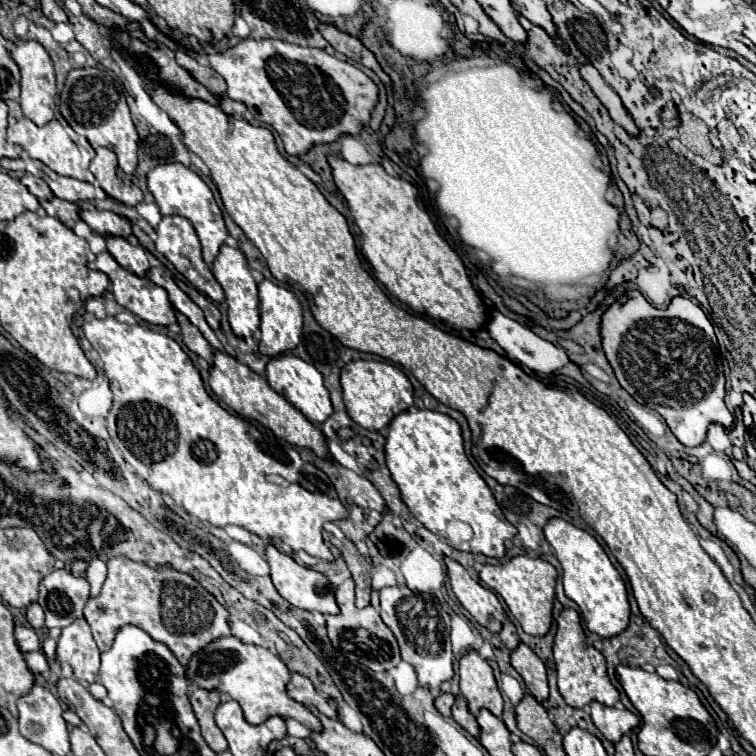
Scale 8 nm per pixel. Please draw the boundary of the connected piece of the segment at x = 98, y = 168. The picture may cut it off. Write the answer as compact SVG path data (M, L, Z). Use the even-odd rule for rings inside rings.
M96 148L96 156L90 162L90 172L96 176L100 188L124 206L136 206L142 202L142 190L130 182L120 170L116 154L108 148Z

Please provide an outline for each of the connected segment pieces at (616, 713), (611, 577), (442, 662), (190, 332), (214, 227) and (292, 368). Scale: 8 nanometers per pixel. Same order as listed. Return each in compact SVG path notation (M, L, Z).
M600 702L590 704L590 716L594 726L604 734L606 740L618 742L624 734L640 724L638 716L626 708L608 708Z
M550 518L548 524L544 526L544 536L554 548L554 554L562 566L564 592L570 600L578 604L586 628L602 638L612 638L622 630L626 630L630 616L626 584L620 572L610 562L604 548L598 544L598 540L586 530L580 530L562 518Z
M382 588L380 590L380 616L398 640L402 660L412 664L418 684L428 690L438 690L442 682L452 680L452 646L450 646L450 616L442 610L428 606L422 596L410 588Z
M176 312L176 320L178 320L178 326L182 330L182 340L188 346L188 350L202 356L208 364L212 364L214 350L212 350L212 346L208 346L206 338L200 334L200 330L196 330L196 326L192 326L192 322L188 322L188 318L184 318L184 314L180 314L180 312Z
M164 164L164 166L156 166L154 170L148 172L148 190L152 192L162 216L168 214L178 214L184 216L192 222L200 244L202 244L202 256L204 262L208 266L212 266L212 262L218 256L220 246L224 244L224 240L228 238L228 230L224 226L224 218L222 218L222 210L218 208L212 190L204 184L204 180L190 168L186 168L184 164Z
M282 354L282 356L270 358L266 364L266 380L270 388L280 392L296 410L300 410L306 416L306 420L322 424L332 414L332 404L330 404L328 390L322 382L322 374L302 358L294 354Z

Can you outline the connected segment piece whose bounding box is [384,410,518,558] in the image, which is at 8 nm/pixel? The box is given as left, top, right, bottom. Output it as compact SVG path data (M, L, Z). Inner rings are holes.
M406 410L392 418L386 436L386 466L396 482L402 502L434 534L444 536L450 520L468 524L474 532L468 552L504 558L504 542L518 530L504 518L488 484L464 454L460 424L440 412Z

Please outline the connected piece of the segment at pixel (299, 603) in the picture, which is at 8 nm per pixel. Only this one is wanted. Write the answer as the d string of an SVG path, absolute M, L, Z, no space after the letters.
M272 544L266 546L266 560L270 564L270 578L276 586L276 590L280 592L280 596L286 602L290 602L296 608L316 610L316 612L322 612L322 614L338 614L340 612L338 606L336 606L336 600L334 600L334 588L324 574L296 564L288 554L278 552Z

